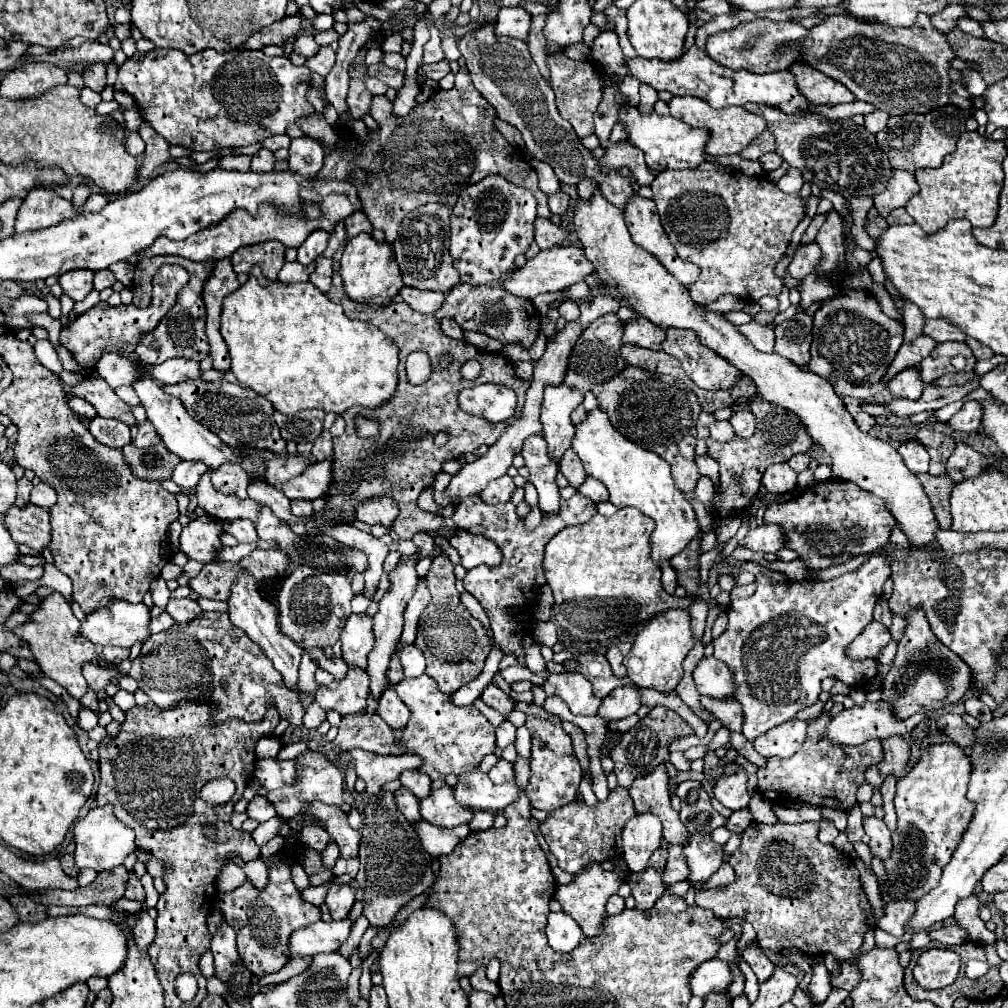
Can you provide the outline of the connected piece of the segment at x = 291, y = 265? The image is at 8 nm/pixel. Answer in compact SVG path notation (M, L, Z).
M285 262L285 266L279 272L279 280L285 284L293 284L293 282L307 282L309 274L315 270L315 264L303 266L299 262Z

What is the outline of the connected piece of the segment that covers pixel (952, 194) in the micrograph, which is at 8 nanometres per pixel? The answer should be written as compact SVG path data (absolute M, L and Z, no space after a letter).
M963 132L957 140L953 154L945 156L941 168L917 168L915 178L919 182L919 194L907 202L909 216L927 232L933 234L945 226L951 218L965 218L975 228L991 226L997 218L999 192L1003 170L1001 162L1007 156L1007 146L1001 140L991 140L979 132Z

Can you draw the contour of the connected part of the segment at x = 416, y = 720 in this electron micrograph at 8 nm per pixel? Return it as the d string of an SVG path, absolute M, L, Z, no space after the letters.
M427 674L417 678L403 678L397 684L387 682L387 688L395 690L411 710L399 744L405 746L409 754L417 754L423 758L419 772L427 774L431 780L443 778L445 774L469 772L479 766L485 754L495 752L497 746L493 726L487 722L487 718L473 704L453 706L449 696L439 692L437 684Z

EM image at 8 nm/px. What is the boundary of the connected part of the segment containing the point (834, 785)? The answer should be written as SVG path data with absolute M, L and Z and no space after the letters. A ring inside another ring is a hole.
M821 714L807 724L807 738L801 750L791 758L767 758L763 768L757 768L757 788L767 800L785 802L801 800L813 806L829 806L837 810L849 810L857 804L855 792L865 782L865 770L871 764L883 760L883 748L879 740L869 740L859 746L837 744L825 736L825 728L831 722L831 714Z

